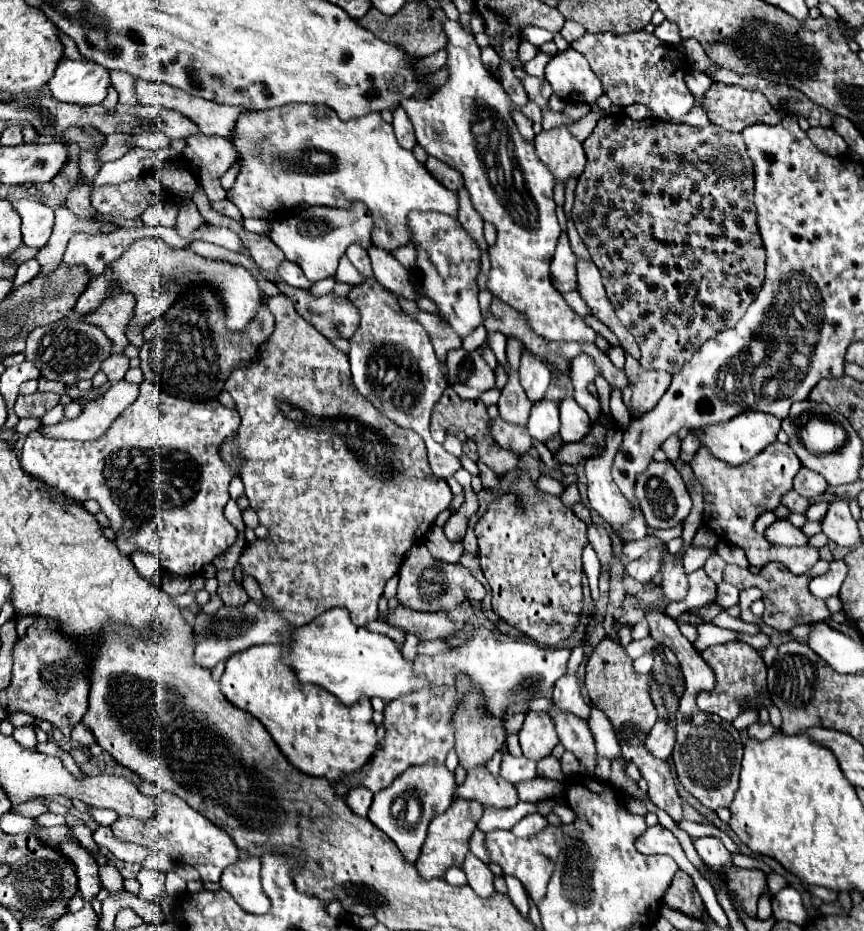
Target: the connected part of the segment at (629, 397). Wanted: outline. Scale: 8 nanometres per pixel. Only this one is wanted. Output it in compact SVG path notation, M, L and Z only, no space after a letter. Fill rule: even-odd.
M626 354L628 386L622 390L624 404L634 412L648 412L656 406L662 394L668 390L672 374L660 374L658 370L644 370L636 358Z

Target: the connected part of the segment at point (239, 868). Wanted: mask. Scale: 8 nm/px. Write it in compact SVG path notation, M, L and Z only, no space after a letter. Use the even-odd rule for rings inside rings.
M248 856L222 872L222 888L250 914L266 914L270 900L260 884L260 858Z

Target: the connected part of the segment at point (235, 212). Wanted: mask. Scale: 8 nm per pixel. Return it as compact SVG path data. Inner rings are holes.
M222 202L222 204L214 204L214 208L218 210L218 212L222 212L222 214L226 214L226 216L230 216L230 218L234 218L234 220L238 220L238 222L242 222L242 216L240 216L240 210L232 204L232 202Z

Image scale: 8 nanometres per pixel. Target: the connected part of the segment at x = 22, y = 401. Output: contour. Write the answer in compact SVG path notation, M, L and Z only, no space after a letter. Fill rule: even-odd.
M34 392L34 394L20 394L16 400L16 414L22 416L38 416L42 418L44 412L59 404L60 396L50 392Z

